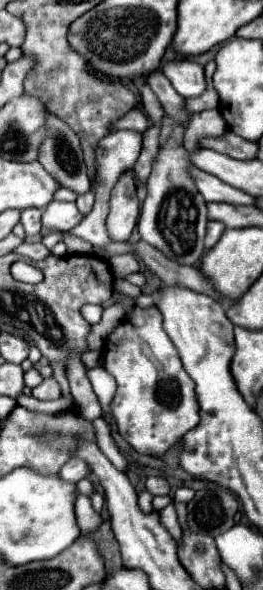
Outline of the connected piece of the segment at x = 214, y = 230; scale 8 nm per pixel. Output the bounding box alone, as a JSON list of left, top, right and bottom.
[205,221,225,249]

